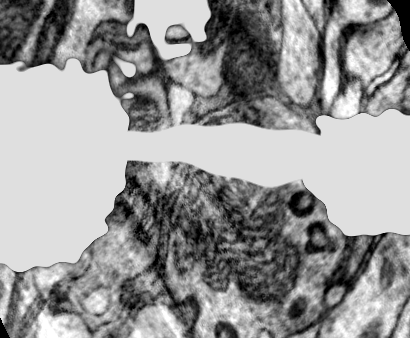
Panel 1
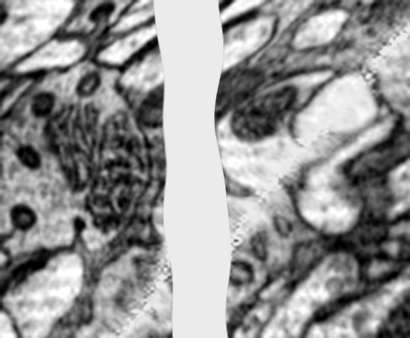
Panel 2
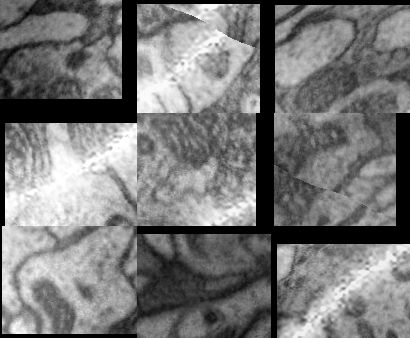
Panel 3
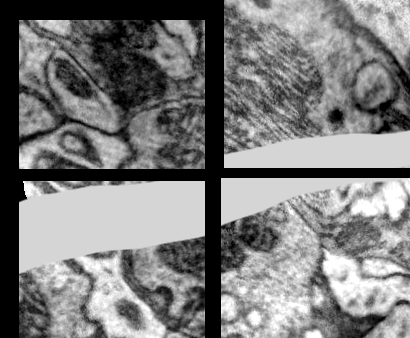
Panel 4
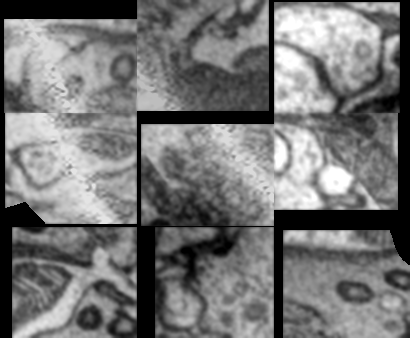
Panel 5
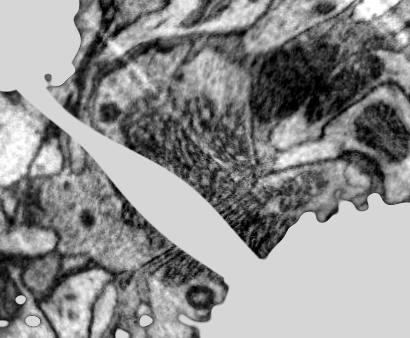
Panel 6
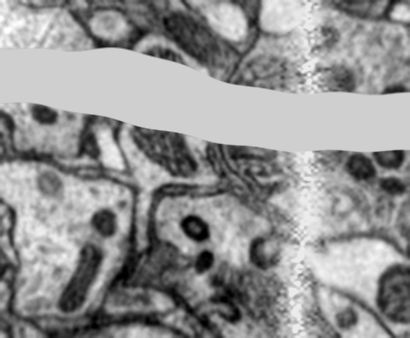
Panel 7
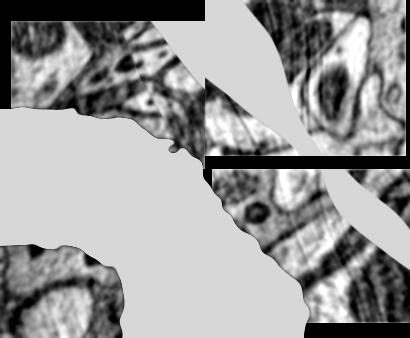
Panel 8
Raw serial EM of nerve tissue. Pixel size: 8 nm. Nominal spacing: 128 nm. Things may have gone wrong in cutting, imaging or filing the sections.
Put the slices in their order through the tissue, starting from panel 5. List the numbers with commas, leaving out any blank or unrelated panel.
5, 4, 6, 1, 8, 2, 3, 7

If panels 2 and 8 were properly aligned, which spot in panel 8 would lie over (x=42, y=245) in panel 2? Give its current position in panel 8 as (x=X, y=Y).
(x=43, y=277)

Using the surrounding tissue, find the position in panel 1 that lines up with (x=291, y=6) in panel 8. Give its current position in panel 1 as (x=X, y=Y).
(x=265, y=31)

